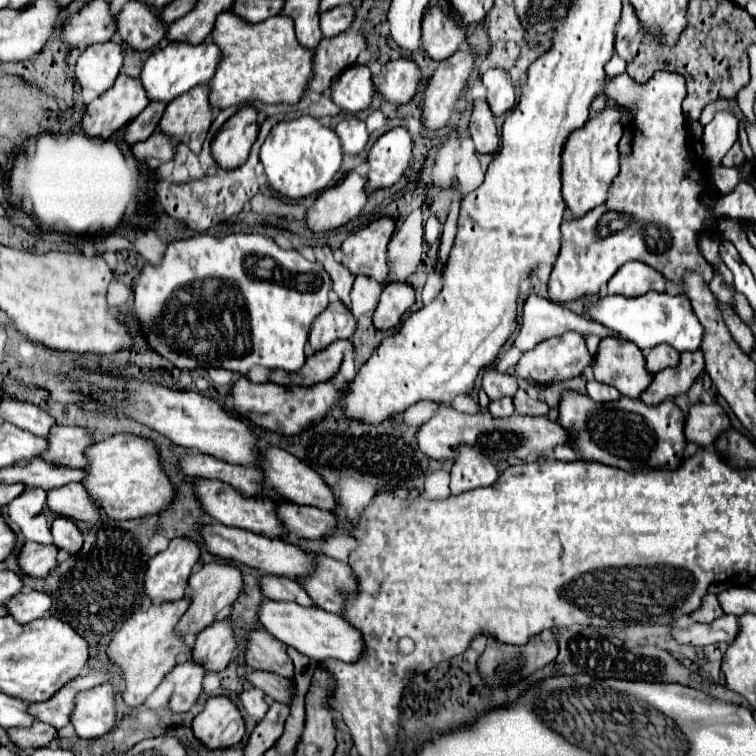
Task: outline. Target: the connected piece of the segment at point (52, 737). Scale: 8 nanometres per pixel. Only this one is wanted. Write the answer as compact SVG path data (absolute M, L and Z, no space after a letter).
M37 721L31 727L15 727L9 729L11 741L21 749L39 749L49 747L53 741L59 741L59 729L53 729L53 725Z

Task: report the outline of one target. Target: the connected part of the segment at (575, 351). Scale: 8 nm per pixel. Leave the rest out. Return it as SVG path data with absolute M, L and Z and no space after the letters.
M569 331L569 333L563 333L563 335L553 337L549 341L543 341L535 349L527 351L517 365L517 377L523 377L527 381L535 381L535 383L541 383L541 385L549 385L549 383L555 383L555 381L573 379L573 377L581 375L583 369L591 365L591 361L593 361L593 357L587 351L583 335Z

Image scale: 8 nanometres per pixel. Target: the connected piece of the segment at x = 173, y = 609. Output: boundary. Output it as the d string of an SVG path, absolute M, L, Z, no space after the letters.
M183 597L181 601L165 601L161 605L151 605L145 611L137 611L123 623L123 627L109 643L107 653L111 661L123 669L123 677L127 683L123 699L127 705L131 707L143 705L145 699L157 689L157 685L169 673L169 669L177 665L177 657L191 653L191 643L181 633L175 631L175 625L179 623L187 607L189 597Z

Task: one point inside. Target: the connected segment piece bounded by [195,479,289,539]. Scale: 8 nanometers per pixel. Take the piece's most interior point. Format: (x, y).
(227, 506)

